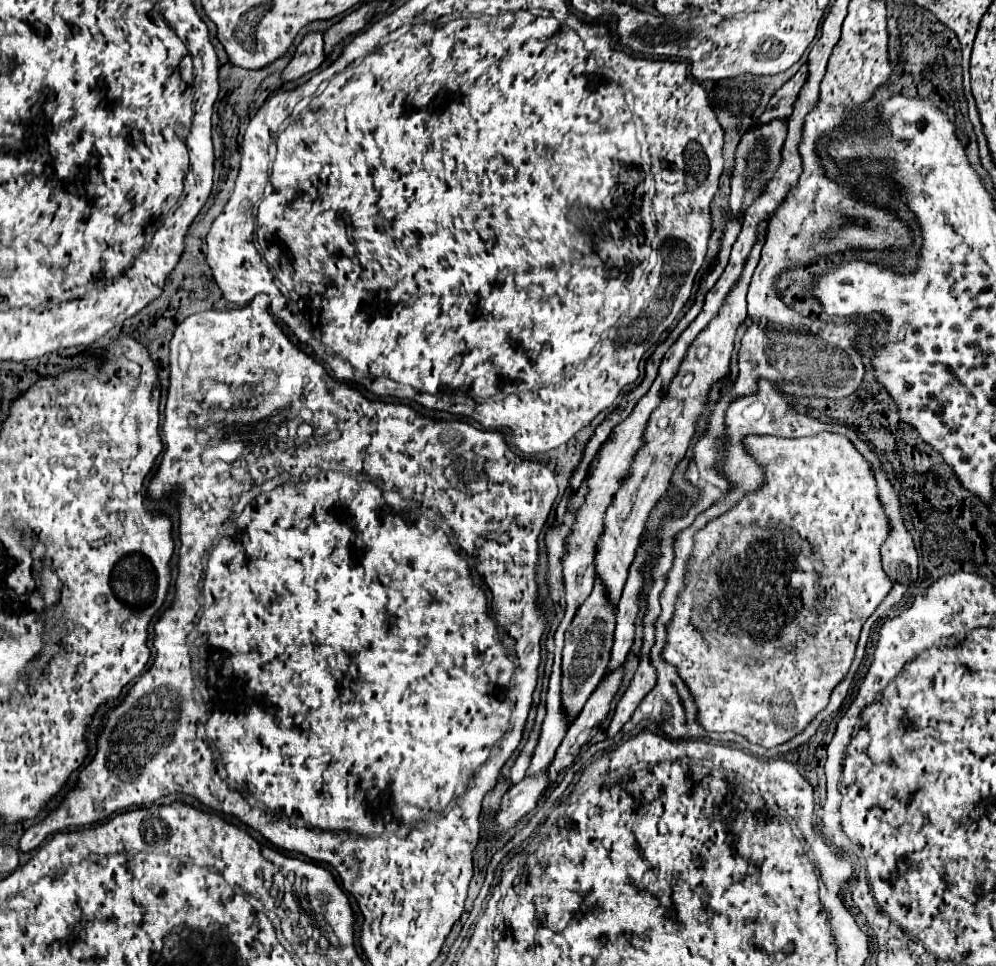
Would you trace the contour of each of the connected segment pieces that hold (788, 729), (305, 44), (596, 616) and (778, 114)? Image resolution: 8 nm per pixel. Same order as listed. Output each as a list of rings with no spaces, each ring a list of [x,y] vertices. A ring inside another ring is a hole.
[[[833,432],[805,438],[755,434],[745,436],[743,446],[763,468],[765,480],[761,488],[745,494],[739,504],[711,520],[695,534],[695,546],[689,563],[708,560],[707,578],[701,580],[691,576],[679,594],[673,618],[665,626],[667,642],[661,658],[675,666],[681,680],[687,684],[697,704],[697,722],[707,732],[735,732],[747,738],[751,744],[775,748],[801,734],[827,706],[833,688],[843,680],[841,676],[847,674],[853,662],[855,646],[865,620],[889,594],[891,580],[881,568],[881,546],[887,540],[891,526],[883,510],[883,502],[877,496],[873,466],[859,454],[849,438]],[[767,520],[788,524],[788,527],[783,530],[783,526],[767,526]],[[719,530],[728,531],[727,537],[722,536]],[[811,544],[823,558],[823,624],[819,624],[817,630],[807,636],[807,630],[811,630],[811,626],[815,626],[821,616],[821,602],[817,592],[819,574],[815,570],[817,554],[811,550]],[[699,633],[703,633],[703,636]],[[727,650],[743,660],[771,660],[765,660],[761,666],[747,666],[735,662]],[[781,650],[793,652],[785,654],[783,658],[775,658],[775,654],[783,654]]]
[[[311,32],[297,46],[295,56],[291,58],[291,62],[287,64],[287,68],[281,74],[281,80],[283,82],[297,80],[297,78],[305,76],[307,72],[313,72],[315,68],[319,68],[323,64],[323,60],[325,60],[323,34],[321,32]]]
[[[595,582],[591,596],[577,610],[571,626],[565,632],[565,648],[563,648],[563,710],[567,714],[567,724],[571,724],[579,710],[585,706],[587,698],[593,694],[595,686],[601,682],[605,668],[609,664],[609,654],[613,646],[613,630],[615,630],[615,608],[609,604],[605,596],[605,588],[601,582]]]
[[[801,66],[797,70],[797,74],[773,94],[773,98],[769,100],[765,112],[759,116],[757,124],[773,122],[773,120],[785,120],[793,110],[793,102],[797,100],[797,94],[799,94],[801,86],[805,84],[805,78],[807,78],[807,68]]]

